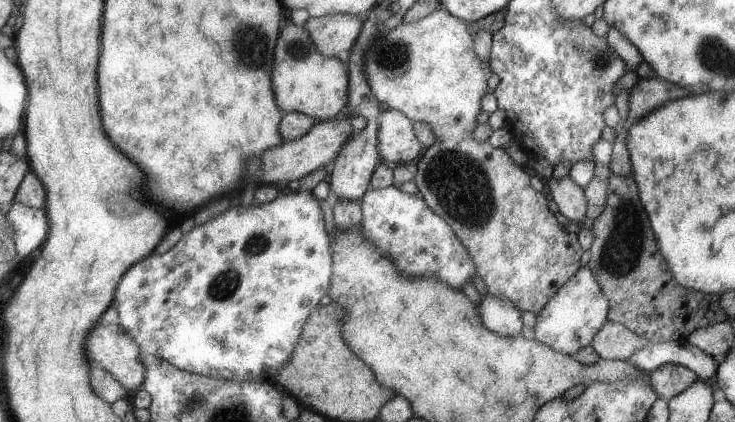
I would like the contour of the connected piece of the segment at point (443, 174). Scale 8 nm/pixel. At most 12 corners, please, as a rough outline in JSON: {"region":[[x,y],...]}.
{"region":[[440,7],[365,53],[373,96],[432,126],[422,200],[488,294],[538,315],[583,250],[502,148],[486,76]]}

